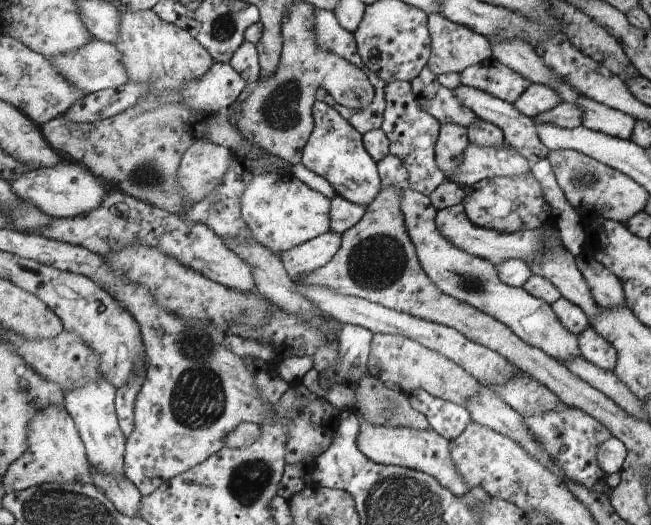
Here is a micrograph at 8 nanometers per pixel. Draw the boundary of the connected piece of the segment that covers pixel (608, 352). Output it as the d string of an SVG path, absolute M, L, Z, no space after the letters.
M592 325L578 335L580 352L588 362L596 364L602 370L612 372L618 364L618 351L615 344L608 342Z

